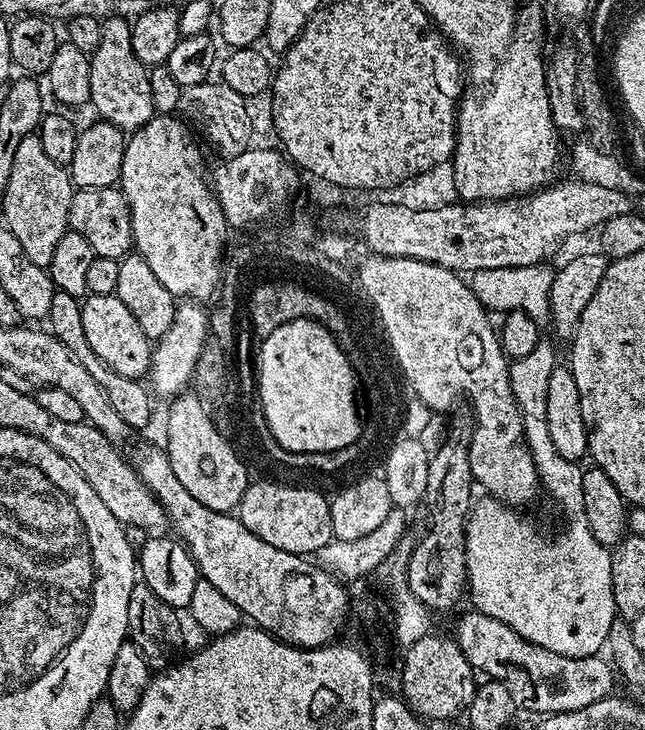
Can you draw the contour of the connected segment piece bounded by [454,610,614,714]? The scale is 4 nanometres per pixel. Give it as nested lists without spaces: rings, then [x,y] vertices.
[[[475,610],[468,613],[456,624],[454,638],[466,654],[466,662],[477,673],[483,674],[489,680],[497,680],[506,690],[510,690],[510,698],[514,698],[517,709],[528,712],[540,712],[539,714],[555,714],[558,712],[573,712],[582,710],[599,700],[607,700],[613,695],[612,676],[614,680],[614,668],[603,655],[595,656],[563,656],[554,654],[554,650],[546,650],[529,640],[523,640],[506,622],[498,622],[498,618],[490,618],[486,614]]]

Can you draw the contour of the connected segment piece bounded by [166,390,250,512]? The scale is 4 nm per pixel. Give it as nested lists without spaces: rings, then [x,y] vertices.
[[[185,390],[169,404],[172,405],[168,408],[166,451],[174,474],[178,474],[178,482],[182,482],[182,486],[202,502],[202,506],[210,506],[210,510],[232,512],[239,509],[242,494],[250,483],[250,475],[240,461],[239,451],[225,447],[224,441],[216,436],[208,424],[204,400],[195,391]]]

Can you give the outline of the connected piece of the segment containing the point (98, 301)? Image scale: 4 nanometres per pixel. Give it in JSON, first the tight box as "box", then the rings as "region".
{"box":[82,294,153,381],"region":[[[98,294],[88,296],[82,303],[82,327],[86,333],[86,342],[90,342],[90,350],[114,370],[114,374],[122,374],[122,378],[134,378],[143,381],[152,367],[153,341],[142,334],[142,326],[138,326],[134,314],[117,296]]]}

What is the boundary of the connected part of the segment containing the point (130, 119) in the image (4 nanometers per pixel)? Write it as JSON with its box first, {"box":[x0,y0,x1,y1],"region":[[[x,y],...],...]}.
{"box":[90,16,157,133],"region":[[[110,16],[102,23],[102,42],[98,42],[98,50],[90,54],[90,104],[96,107],[101,121],[118,126],[124,133],[136,132],[150,118],[157,115],[154,98],[150,90],[149,69],[140,61],[138,54],[134,54],[134,45],[130,42],[132,25],[125,17]]]}

